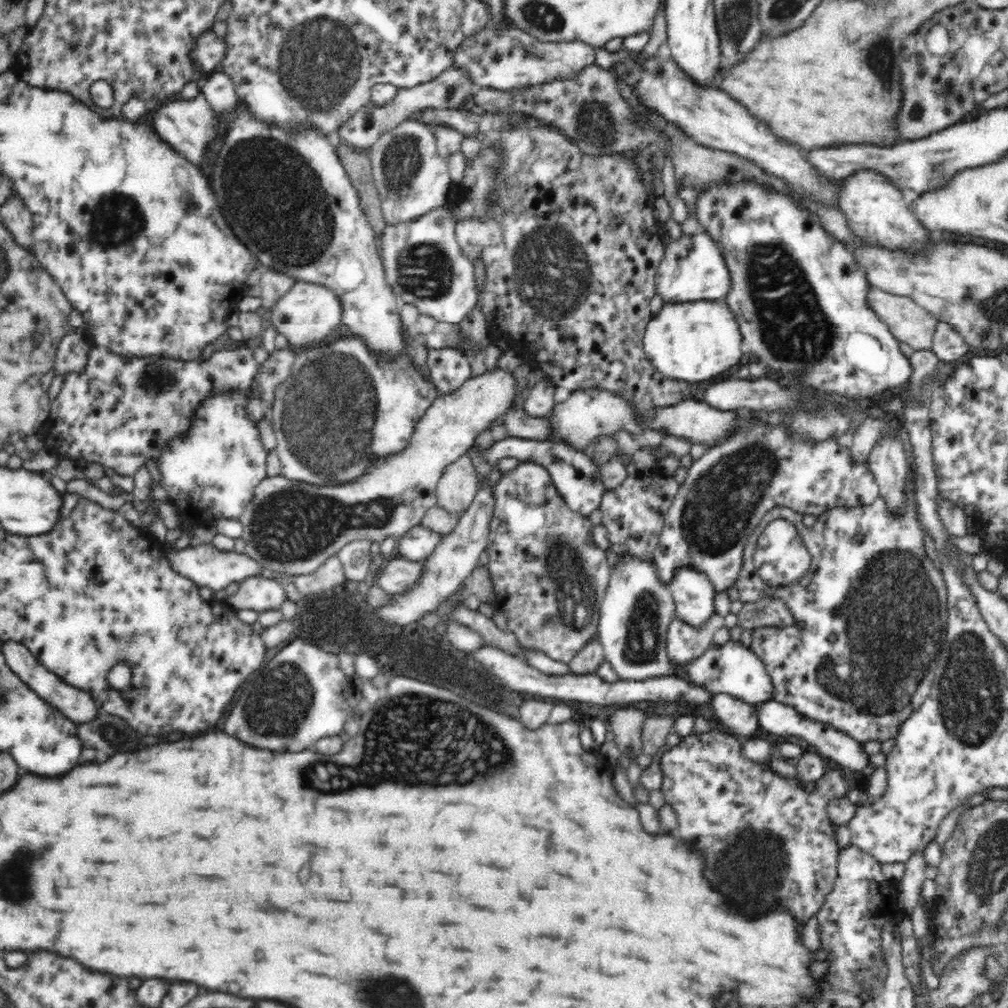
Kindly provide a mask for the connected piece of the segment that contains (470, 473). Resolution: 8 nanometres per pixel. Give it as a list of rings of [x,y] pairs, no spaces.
[[[463,454],[442,473],[437,488],[437,504],[446,510],[463,513],[476,494],[478,472],[472,455]]]

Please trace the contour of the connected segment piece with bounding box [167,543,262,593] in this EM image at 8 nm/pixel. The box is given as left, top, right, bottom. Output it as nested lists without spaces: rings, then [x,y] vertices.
[[[202,543],[194,548],[185,547],[168,551],[167,558],[173,564],[173,569],[180,575],[195,582],[198,587],[206,587],[214,593],[225,590],[232,583],[241,583],[246,578],[257,575],[262,567],[257,565],[245,553],[235,551],[220,551],[213,544]]]

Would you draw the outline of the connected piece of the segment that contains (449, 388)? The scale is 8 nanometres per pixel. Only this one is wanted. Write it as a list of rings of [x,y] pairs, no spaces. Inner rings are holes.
[[[427,349],[430,382],[440,395],[451,393],[471,378],[469,357],[454,349]]]

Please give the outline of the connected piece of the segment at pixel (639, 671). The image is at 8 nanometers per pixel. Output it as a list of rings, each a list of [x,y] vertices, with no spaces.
[[[619,558],[610,588],[599,606],[596,633],[603,645],[604,660],[620,680],[644,682],[675,674],[666,651],[666,630],[674,613],[672,594],[657,580],[652,562]]]

